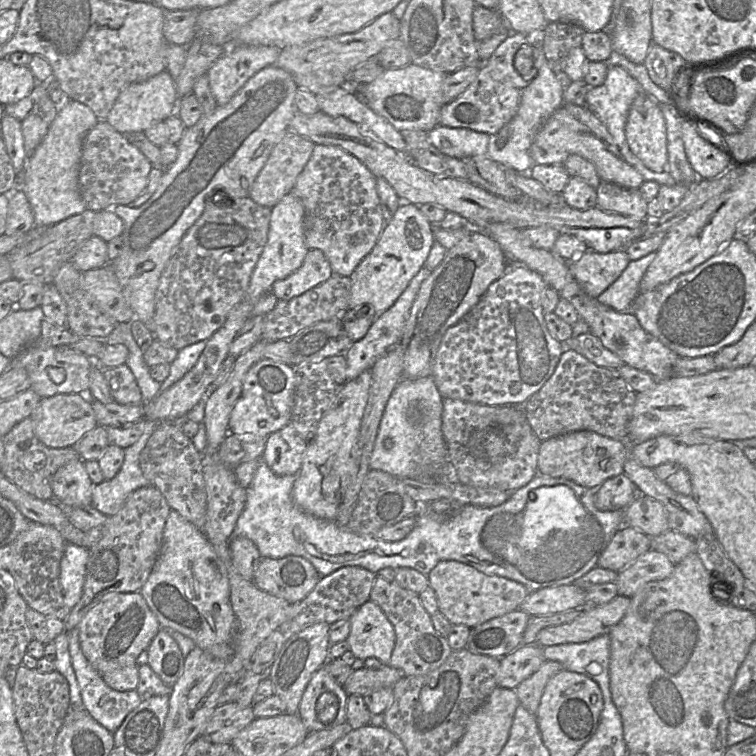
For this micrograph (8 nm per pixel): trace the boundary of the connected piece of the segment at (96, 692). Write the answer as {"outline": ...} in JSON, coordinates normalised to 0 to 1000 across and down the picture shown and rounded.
{"outline":[[[101,829],[87,837],[90,844],[90,861],[106,911],[110,935],[127,955],[149,971],[159,962],[165,948],[179,938],[188,926],[180,911],[159,915],[140,906],[134,893],[119,880],[107,860],[103,831]]]}

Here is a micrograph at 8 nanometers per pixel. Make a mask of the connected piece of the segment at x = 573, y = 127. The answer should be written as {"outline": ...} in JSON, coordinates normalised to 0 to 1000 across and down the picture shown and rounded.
{"outline":[[[742,140],[728,152],[709,177],[701,194],[701,205],[706,217],[745,218],[750,208],[757,204],[766,205],[783,214],[796,239],[829,250],[844,250],[853,239],[852,234],[836,218],[823,208],[813,206],[804,200],[775,165],[761,157],[747,142]]]}

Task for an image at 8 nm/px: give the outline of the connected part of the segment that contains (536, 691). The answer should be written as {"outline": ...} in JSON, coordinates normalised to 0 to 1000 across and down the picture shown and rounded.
{"outline":[[[720,874],[709,889],[681,910],[688,931],[709,946],[724,901],[743,885],[745,880],[737,874]]]}

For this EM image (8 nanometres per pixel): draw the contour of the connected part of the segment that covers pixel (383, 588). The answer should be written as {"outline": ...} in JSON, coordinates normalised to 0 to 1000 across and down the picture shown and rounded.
{"outline":[[[497,762],[489,794],[505,806],[521,831],[522,853],[513,880],[532,886],[534,894],[560,893],[578,885],[599,861],[590,843],[575,833],[570,813],[558,802],[553,786],[532,778],[522,766]]]}

